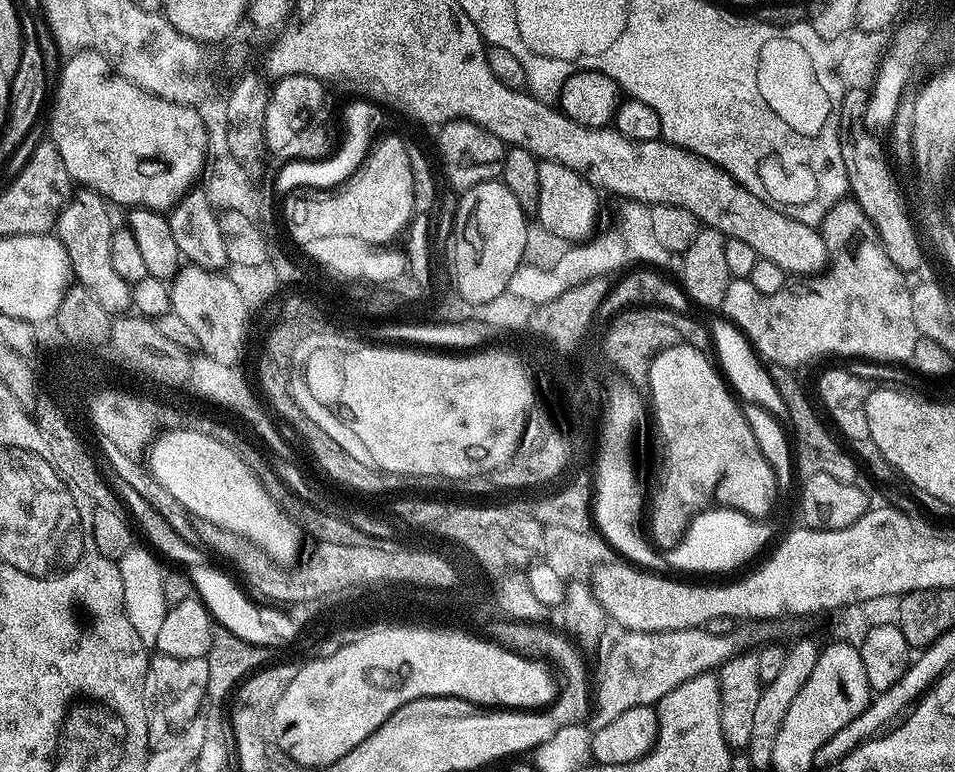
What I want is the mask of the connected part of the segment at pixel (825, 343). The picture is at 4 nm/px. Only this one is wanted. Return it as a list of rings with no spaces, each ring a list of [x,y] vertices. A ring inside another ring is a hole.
[[[820,274],[820,275],[817,275],[817,276],[816,276],[816,277],[815,277],[815,278],[812,278],[812,279],[809,279],[809,280],[808,280],[808,281],[807,281],[807,282],[800,282],[800,283],[797,283],[797,284],[796,284],[796,285],[795,285],[795,286],[786,286],[786,287],[785,287],[785,288],[783,288],[783,289],[782,289],[782,290],[781,290],[781,292],[779,292],[779,293],[778,293],[778,294],[770,294],[770,295],[769,295],[769,296],[760,296],[760,295],[759,295],[759,294],[758,294],[758,290],[754,290],[754,286],[753,286],[753,285],[752,285],[752,283],[750,283],[750,282],[749,282],[749,281],[748,281],[748,280],[738,280],[738,279],[735,279],[735,278],[734,278],[734,279],[732,279],[732,281],[731,281],[731,282],[730,282],[730,286],[726,286],[726,298],[725,298],[725,299],[724,299],[724,307],[723,307],[723,309],[722,309],[722,312],[723,312],[723,315],[724,315],[724,316],[725,316],[725,317],[727,317],[727,319],[728,319],[728,320],[730,320],[730,321],[731,321],[731,322],[733,322],[733,323],[734,323],[734,324],[735,324],[735,325],[736,325],[736,326],[737,326],[737,327],[739,327],[739,328],[740,328],[740,329],[741,329],[741,331],[742,331],[742,332],[743,332],[743,333],[744,333],[744,336],[745,336],[745,338],[746,338],[746,339],[747,339],[747,340],[748,340],[748,341],[749,341],[749,343],[751,343],[751,344],[752,344],[752,347],[754,347],[754,348],[755,348],[755,350],[756,350],[756,352],[757,352],[757,353],[759,353],[759,355],[760,355],[760,356],[761,356],[761,357],[763,357],[763,359],[764,359],[764,360],[765,360],[765,361],[767,361],[767,363],[768,363],[768,364],[783,364],[783,365],[785,365],[785,366],[797,366],[797,365],[796,365],[796,364],[804,364],[804,363],[806,363],[806,362],[807,362],[807,360],[812,360],[812,359],[814,359],[814,358],[815,358],[815,356],[846,356],[846,357],[845,357],[845,358],[863,358],[863,359],[864,359],[864,360],[865,360],[865,361],[877,361],[877,362],[902,362],[902,361],[900,361],[900,360],[904,360],[904,362],[908,362],[908,361],[911,361],[911,358],[912,358],[912,355],[913,355],[913,354],[914,354],[914,346],[915,346],[915,345],[916,345],[916,341],[917,341],[917,339],[918,339],[918,333],[917,333],[917,330],[916,330],[916,327],[915,327],[915,326],[914,326],[914,306],[913,306],[913,305],[912,305],[912,302],[882,302],[882,304],[868,304],[868,306],[866,306],[866,304],[864,304],[864,306],[830,306],[830,294],[820,294],[820,296],[816,296],[816,290],[822,290],[822,282],[824,282],[824,274]],[[794,296],[798,296],[798,298],[800,298],[800,300],[806,300],[806,302],[804,302],[804,304],[802,304],[802,302],[800,302],[800,304],[798,304],[798,306],[794,306]]]

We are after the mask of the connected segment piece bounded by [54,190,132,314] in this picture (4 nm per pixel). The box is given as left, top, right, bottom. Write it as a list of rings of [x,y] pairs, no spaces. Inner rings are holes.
[[[80,190],[71,197],[60,211],[54,227],[54,235],[65,247],[75,283],[82,285],[110,314],[124,314],[132,308],[132,285],[114,271],[110,262],[112,245],[112,216],[108,213],[109,201],[91,190]]]

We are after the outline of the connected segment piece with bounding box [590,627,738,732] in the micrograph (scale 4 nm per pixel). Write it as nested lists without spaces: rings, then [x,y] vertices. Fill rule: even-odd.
[[[707,627],[665,632],[625,631],[612,644],[604,665],[600,668],[600,682],[594,690],[594,711],[590,716],[592,732],[614,722],[618,714],[626,714],[634,706],[655,706],[674,686],[682,686],[690,678],[703,672],[719,669],[730,657],[737,655],[735,635],[710,634]]]

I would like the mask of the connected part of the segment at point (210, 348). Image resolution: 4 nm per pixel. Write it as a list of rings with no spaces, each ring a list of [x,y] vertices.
[[[194,264],[181,267],[170,281],[172,290],[172,311],[186,321],[186,326],[198,338],[200,352],[208,355],[216,364],[239,365],[244,352],[244,327],[250,313],[243,306],[238,287],[223,271],[211,272]]]

